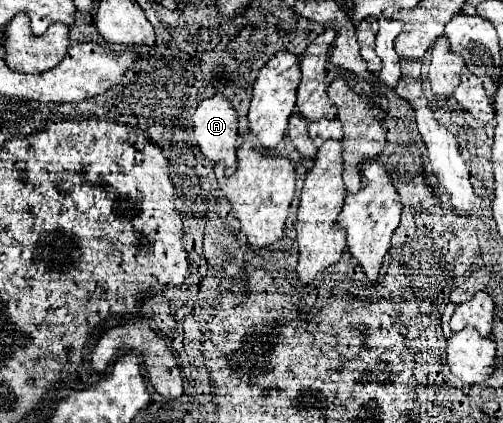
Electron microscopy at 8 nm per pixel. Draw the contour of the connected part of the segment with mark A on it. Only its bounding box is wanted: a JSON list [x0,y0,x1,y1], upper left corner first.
[193,95,237,173]

